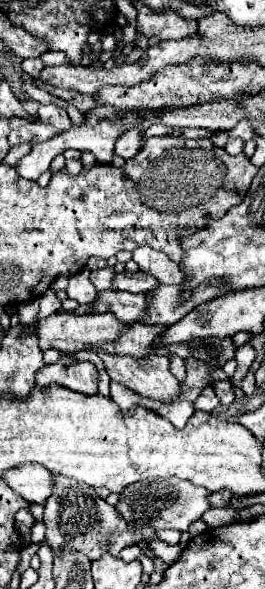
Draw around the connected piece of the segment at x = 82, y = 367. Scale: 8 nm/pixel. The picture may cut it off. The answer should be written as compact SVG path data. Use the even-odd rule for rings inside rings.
M61 356L55 364L45 364L35 374L35 380L41 386L57 382L81 394L97 394L99 372L91 362L75 362L67 356Z

